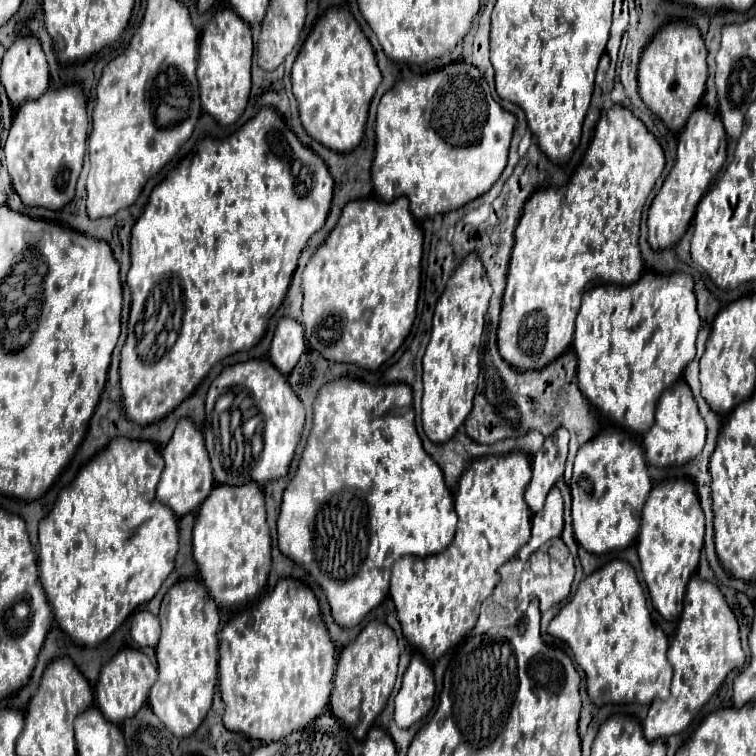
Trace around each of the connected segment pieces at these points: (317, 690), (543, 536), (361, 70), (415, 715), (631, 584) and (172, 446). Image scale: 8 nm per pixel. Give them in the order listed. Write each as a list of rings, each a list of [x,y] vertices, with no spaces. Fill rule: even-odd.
[[[281,578],[257,604],[241,610],[219,632],[219,690],[225,702],[223,722],[229,730],[241,732],[263,744],[303,730],[329,704],[337,664],[335,644],[323,622],[319,602],[309,586],[295,578]]]
[[[551,488],[545,506],[533,514],[533,530],[529,542],[519,550],[519,560],[527,560],[541,544],[563,532],[563,498],[559,488]]]
[[[329,8],[315,22],[291,68],[291,84],[293,96],[299,104],[299,118],[305,132],[321,144],[325,144],[327,148],[331,148],[333,152],[351,152],[351,148],[355,148],[363,136],[369,102],[381,84],[381,72],[377,68],[375,52],[349,8]]]
[[[415,652],[409,668],[403,674],[401,690],[395,696],[395,722],[399,724],[399,728],[409,728],[411,724],[427,716],[433,708],[433,698],[433,668],[421,652]]]
[[[613,560],[607,566],[595,570],[589,578],[581,580],[575,596],[559,610],[559,614],[549,622],[547,632],[565,640],[575,656],[575,662],[583,668],[587,676],[587,690],[591,700],[597,706],[603,704],[617,704],[617,702],[639,702],[651,704],[653,698],[667,698],[671,690],[673,668],[667,662],[667,648],[669,640],[665,632],[653,624],[643,588],[635,576],[635,570],[629,562]]]
[[[181,418],[177,422],[173,438],[163,450],[163,458],[165,458],[165,468],[157,486],[157,498],[163,500],[163,504],[167,504],[175,512],[175,516],[181,518],[187,512],[197,510],[215,486],[203,434],[189,418]]]

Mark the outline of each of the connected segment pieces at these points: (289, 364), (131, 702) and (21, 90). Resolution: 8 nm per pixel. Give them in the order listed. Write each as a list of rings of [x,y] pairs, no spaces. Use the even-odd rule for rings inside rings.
[[[281,318],[269,350],[269,360],[275,364],[275,368],[279,368],[279,372],[283,372],[285,376],[291,374],[291,368],[295,368],[305,348],[307,346],[301,322],[293,318]]]
[[[131,648],[121,650],[101,668],[99,682],[95,688],[97,706],[107,720],[111,720],[113,724],[121,724],[125,718],[135,716],[137,710],[147,702],[149,688],[151,684],[155,684],[155,680],[157,680],[157,670],[141,650],[131,650]]]
[[[35,36],[17,38],[3,56],[1,80],[13,106],[39,98],[49,88],[49,64]]]

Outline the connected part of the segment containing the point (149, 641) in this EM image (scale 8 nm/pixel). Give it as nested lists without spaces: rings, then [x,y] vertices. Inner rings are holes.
[[[139,610],[131,620],[131,638],[137,646],[155,646],[161,634],[157,616],[147,610]]]

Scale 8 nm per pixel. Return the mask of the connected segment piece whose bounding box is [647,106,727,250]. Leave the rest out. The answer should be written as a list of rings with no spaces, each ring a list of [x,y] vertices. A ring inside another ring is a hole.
[[[703,106],[697,108],[689,116],[687,124],[683,126],[683,130],[679,134],[675,164],[673,164],[671,172],[667,174],[655,200],[649,206],[649,214],[647,214],[649,244],[655,250],[663,250],[663,248],[669,248],[679,242],[679,238],[685,234],[685,230],[695,214],[697,202],[707,192],[715,174],[721,170],[725,158],[727,158],[727,134],[721,124],[721,118]]]

